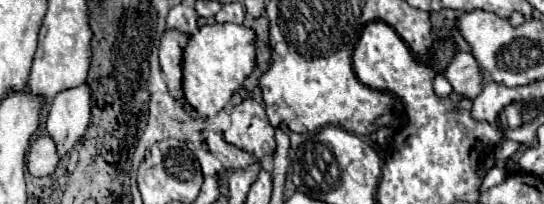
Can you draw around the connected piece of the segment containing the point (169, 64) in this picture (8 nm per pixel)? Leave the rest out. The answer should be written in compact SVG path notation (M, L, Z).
M166 29L160 41L160 67L162 75L168 83L170 95L178 101L182 101L182 71L180 71L180 61L182 61L182 49L186 47L186 35L180 33L178 29Z

